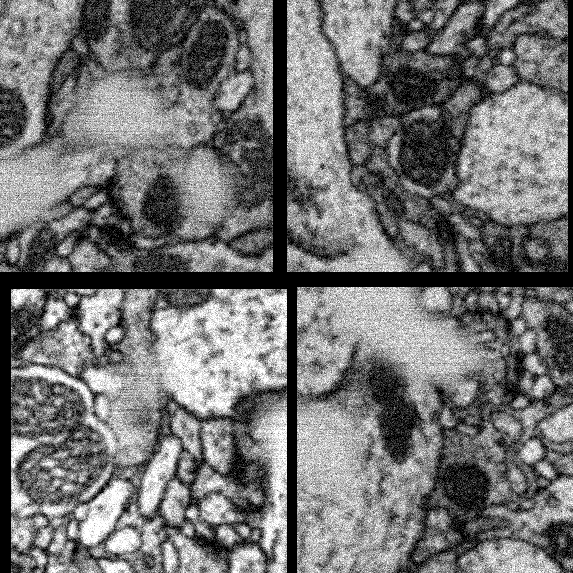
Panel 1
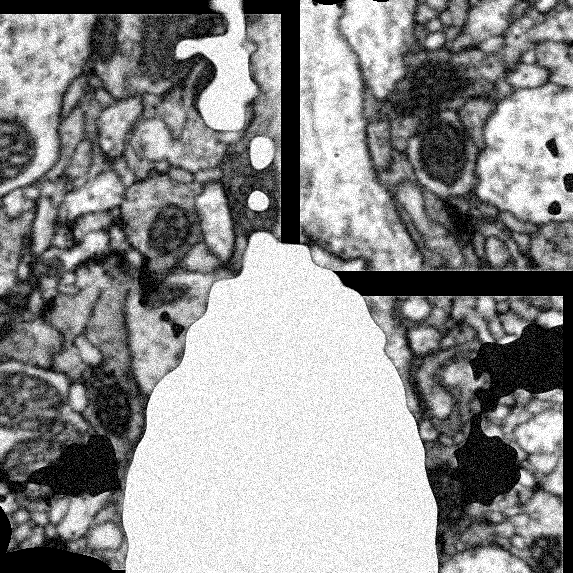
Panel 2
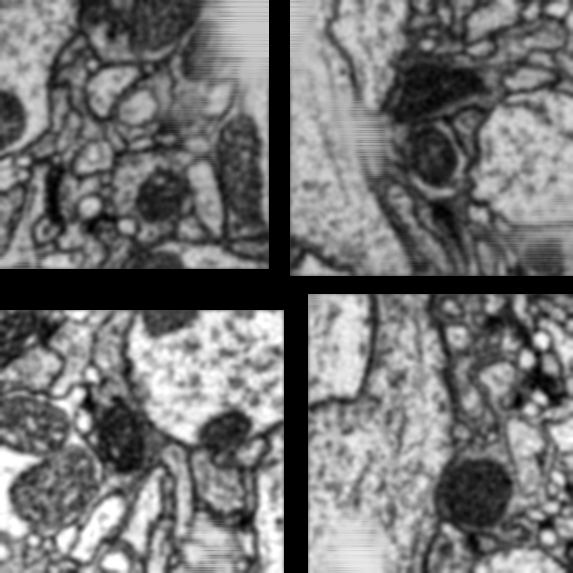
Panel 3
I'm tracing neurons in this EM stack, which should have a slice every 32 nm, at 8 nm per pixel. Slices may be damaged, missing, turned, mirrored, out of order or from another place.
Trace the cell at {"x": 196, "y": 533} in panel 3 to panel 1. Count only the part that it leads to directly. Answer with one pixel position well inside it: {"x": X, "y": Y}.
{"x": 216, "y": 510}

